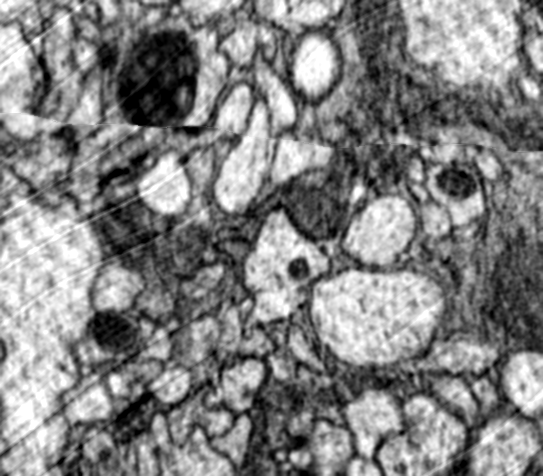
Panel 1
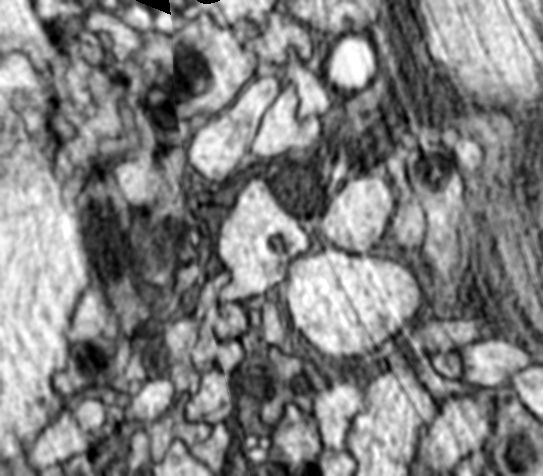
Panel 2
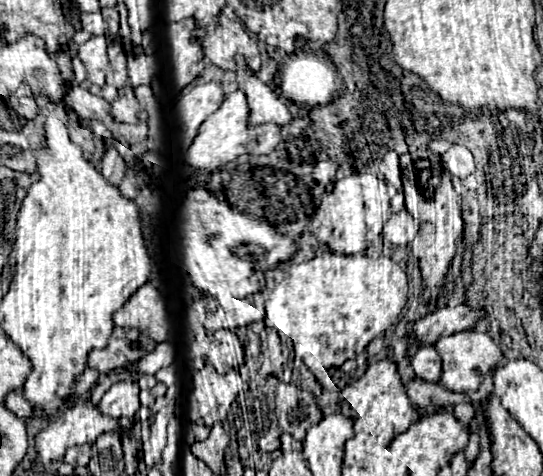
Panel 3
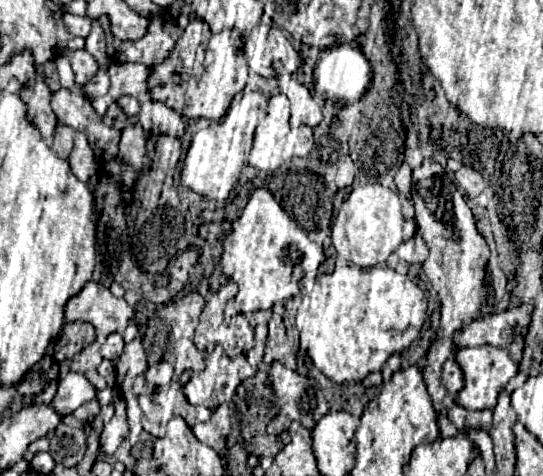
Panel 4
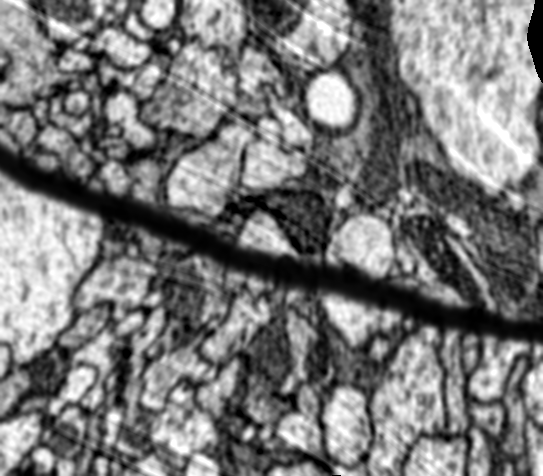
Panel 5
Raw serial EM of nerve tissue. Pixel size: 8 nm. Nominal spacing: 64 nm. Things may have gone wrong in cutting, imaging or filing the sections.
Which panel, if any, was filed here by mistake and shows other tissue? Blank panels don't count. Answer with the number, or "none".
none

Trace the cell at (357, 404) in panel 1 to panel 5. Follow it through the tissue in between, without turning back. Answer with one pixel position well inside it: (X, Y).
(346, 424)

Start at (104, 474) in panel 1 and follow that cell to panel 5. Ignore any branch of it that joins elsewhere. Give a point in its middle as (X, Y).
(70, 430)

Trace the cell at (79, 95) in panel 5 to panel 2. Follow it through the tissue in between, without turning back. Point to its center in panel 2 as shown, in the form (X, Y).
(79, 91)

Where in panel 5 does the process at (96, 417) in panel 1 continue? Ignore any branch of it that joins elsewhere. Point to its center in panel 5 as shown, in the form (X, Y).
(10, 440)

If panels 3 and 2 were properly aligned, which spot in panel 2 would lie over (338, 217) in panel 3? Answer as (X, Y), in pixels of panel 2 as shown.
(343, 218)

